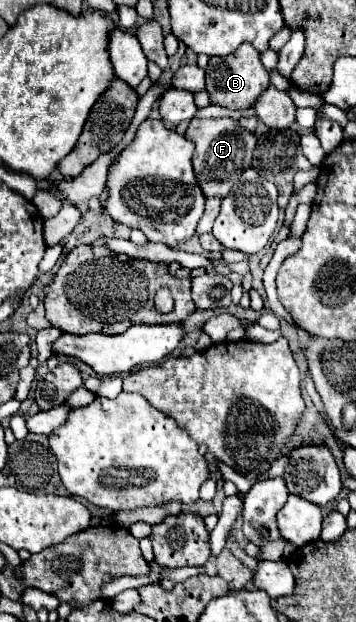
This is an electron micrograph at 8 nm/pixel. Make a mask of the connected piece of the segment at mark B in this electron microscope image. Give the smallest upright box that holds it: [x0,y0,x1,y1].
[206,42,270,110]

